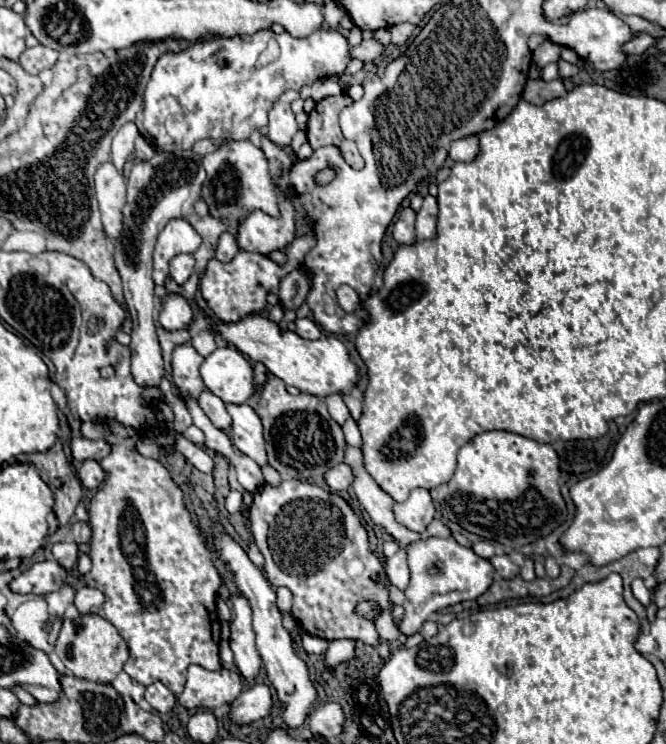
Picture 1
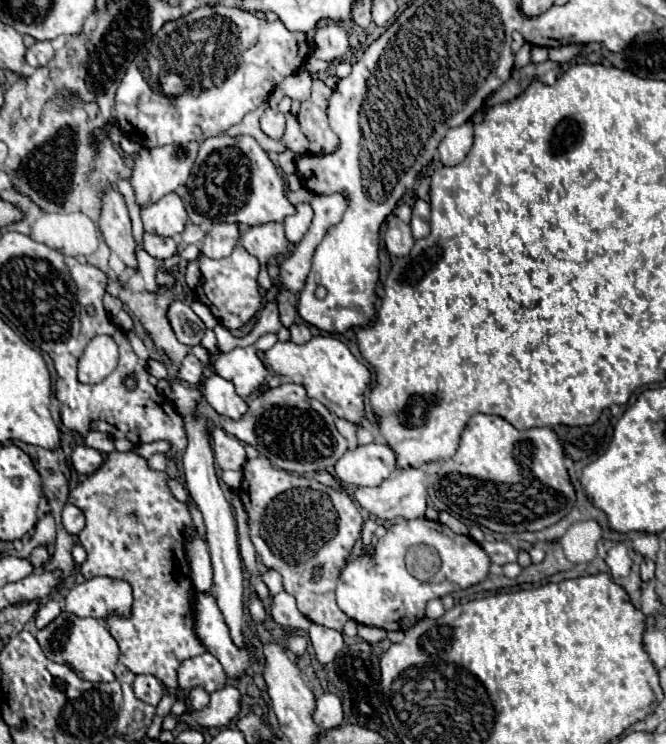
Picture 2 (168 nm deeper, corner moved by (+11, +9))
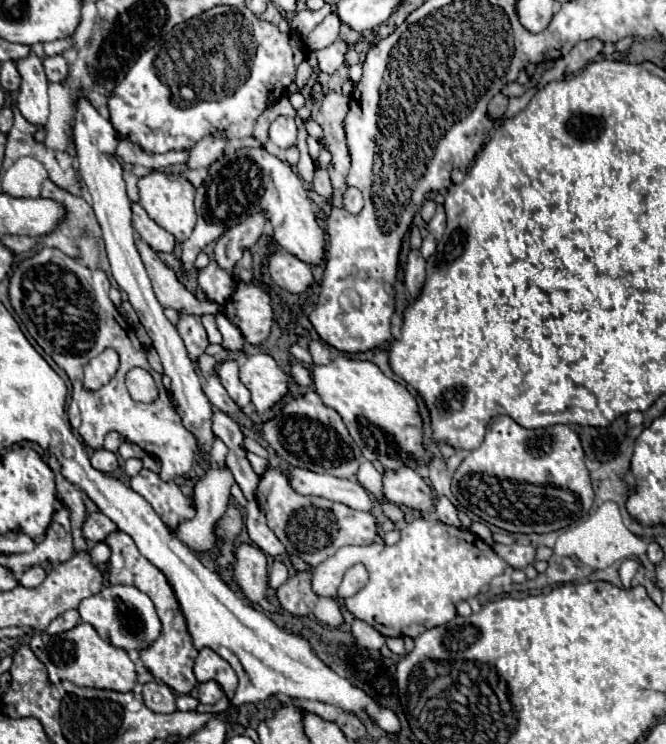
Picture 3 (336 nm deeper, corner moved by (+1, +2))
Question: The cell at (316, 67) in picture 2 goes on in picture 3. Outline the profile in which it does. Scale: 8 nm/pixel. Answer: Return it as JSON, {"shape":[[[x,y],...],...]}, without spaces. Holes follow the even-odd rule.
{"shape":[[[302,61],[302,63],[298,65],[298,69],[296,69],[296,77],[294,77],[294,81],[288,85],[288,93],[296,93],[298,89],[302,89],[302,87],[308,83],[308,79],[310,79],[312,73],[314,73],[312,67],[310,67],[306,61]]]}

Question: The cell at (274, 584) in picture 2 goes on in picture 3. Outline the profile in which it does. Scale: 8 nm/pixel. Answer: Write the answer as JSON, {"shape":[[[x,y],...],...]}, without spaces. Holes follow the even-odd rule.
{"shape":[[[274,559],[272,571],[270,571],[270,587],[278,589],[286,579],[288,579],[288,565],[280,559]]]}

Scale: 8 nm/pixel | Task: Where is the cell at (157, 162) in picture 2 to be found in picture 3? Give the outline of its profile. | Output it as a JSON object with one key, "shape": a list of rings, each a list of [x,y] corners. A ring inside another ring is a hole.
{"shape":[[[216,131],[212,135],[206,135],[204,139],[200,139],[192,149],[190,149],[190,159],[188,159],[188,167],[190,169],[200,169],[200,167],[208,167],[212,165],[216,159],[220,159],[224,155],[226,149],[226,137],[222,131]]]}

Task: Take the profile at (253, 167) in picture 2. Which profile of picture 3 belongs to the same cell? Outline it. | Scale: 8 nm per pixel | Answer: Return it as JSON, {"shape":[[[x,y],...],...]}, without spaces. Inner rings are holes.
{"shape":[[[244,147],[238,151],[228,151],[222,159],[210,165],[206,195],[196,195],[198,221],[194,233],[182,245],[182,269],[190,271],[196,255],[206,245],[214,243],[224,231],[246,219],[246,215],[252,215],[260,209],[266,211],[274,229],[274,239],[282,249],[296,255],[310,267],[316,267],[324,261],[324,229],[318,225],[316,213],[312,213],[312,203],[302,179],[290,169],[288,163],[266,153],[262,147]]]}

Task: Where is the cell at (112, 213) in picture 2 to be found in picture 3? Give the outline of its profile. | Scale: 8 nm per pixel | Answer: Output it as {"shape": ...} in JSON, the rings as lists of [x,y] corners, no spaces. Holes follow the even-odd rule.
{"shape":[[[142,239],[136,241],[142,263],[150,275],[154,293],[162,307],[170,307],[182,315],[204,315],[206,311],[218,313],[218,303],[212,301],[198,301],[176,277],[176,273],[158,259],[158,255],[152,251],[148,243],[142,243]]]}

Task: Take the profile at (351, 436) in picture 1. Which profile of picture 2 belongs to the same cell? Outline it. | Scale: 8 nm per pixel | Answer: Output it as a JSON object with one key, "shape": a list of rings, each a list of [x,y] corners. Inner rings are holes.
{"shape":[[[384,444],[346,450],[334,464],[334,476],[348,486],[378,486],[396,470],[396,458]]]}

